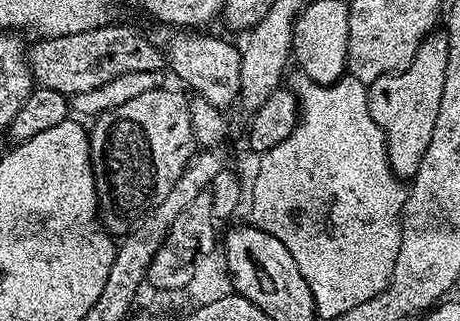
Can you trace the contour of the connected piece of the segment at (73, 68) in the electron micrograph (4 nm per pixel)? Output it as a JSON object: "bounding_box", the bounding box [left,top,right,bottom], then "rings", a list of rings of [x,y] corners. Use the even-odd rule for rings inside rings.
{"bounding_box":[27,22,167,97],"rings":[[[106,22],[99,28],[92,28],[79,34],[41,38],[37,45],[27,52],[29,69],[36,87],[59,90],[64,96],[74,97],[107,82],[122,78],[141,78],[144,72],[157,72],[167,64],[167,57],[145,36],[140,36],[125,24]]]}

